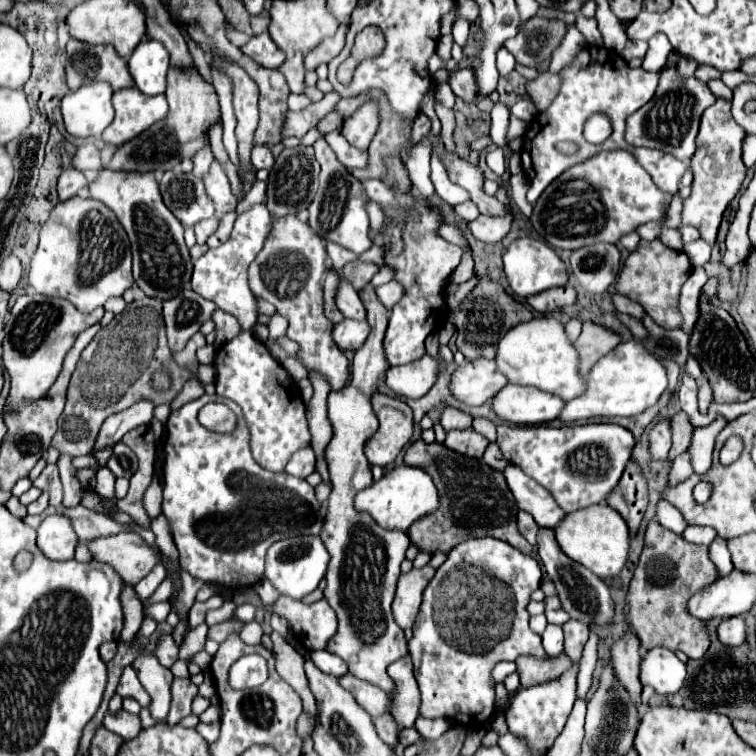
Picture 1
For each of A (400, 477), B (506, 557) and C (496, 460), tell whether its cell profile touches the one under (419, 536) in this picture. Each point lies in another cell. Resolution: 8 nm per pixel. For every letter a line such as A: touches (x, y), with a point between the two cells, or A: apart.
A: touches (436, 490)
B: touches (491, 537)
C: touches (491, 467)

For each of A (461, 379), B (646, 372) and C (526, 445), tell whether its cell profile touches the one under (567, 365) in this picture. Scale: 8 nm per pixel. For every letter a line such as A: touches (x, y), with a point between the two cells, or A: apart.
A: touches (500, 371)
B: touches (580, 393)
C: apart

